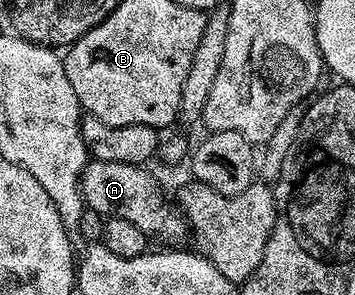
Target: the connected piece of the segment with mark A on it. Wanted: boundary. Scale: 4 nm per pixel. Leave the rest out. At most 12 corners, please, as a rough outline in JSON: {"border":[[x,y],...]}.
{"border":[[92,159],[80,178],[89,212],[122,218],[164,245],[188,221],[147,166]]}

